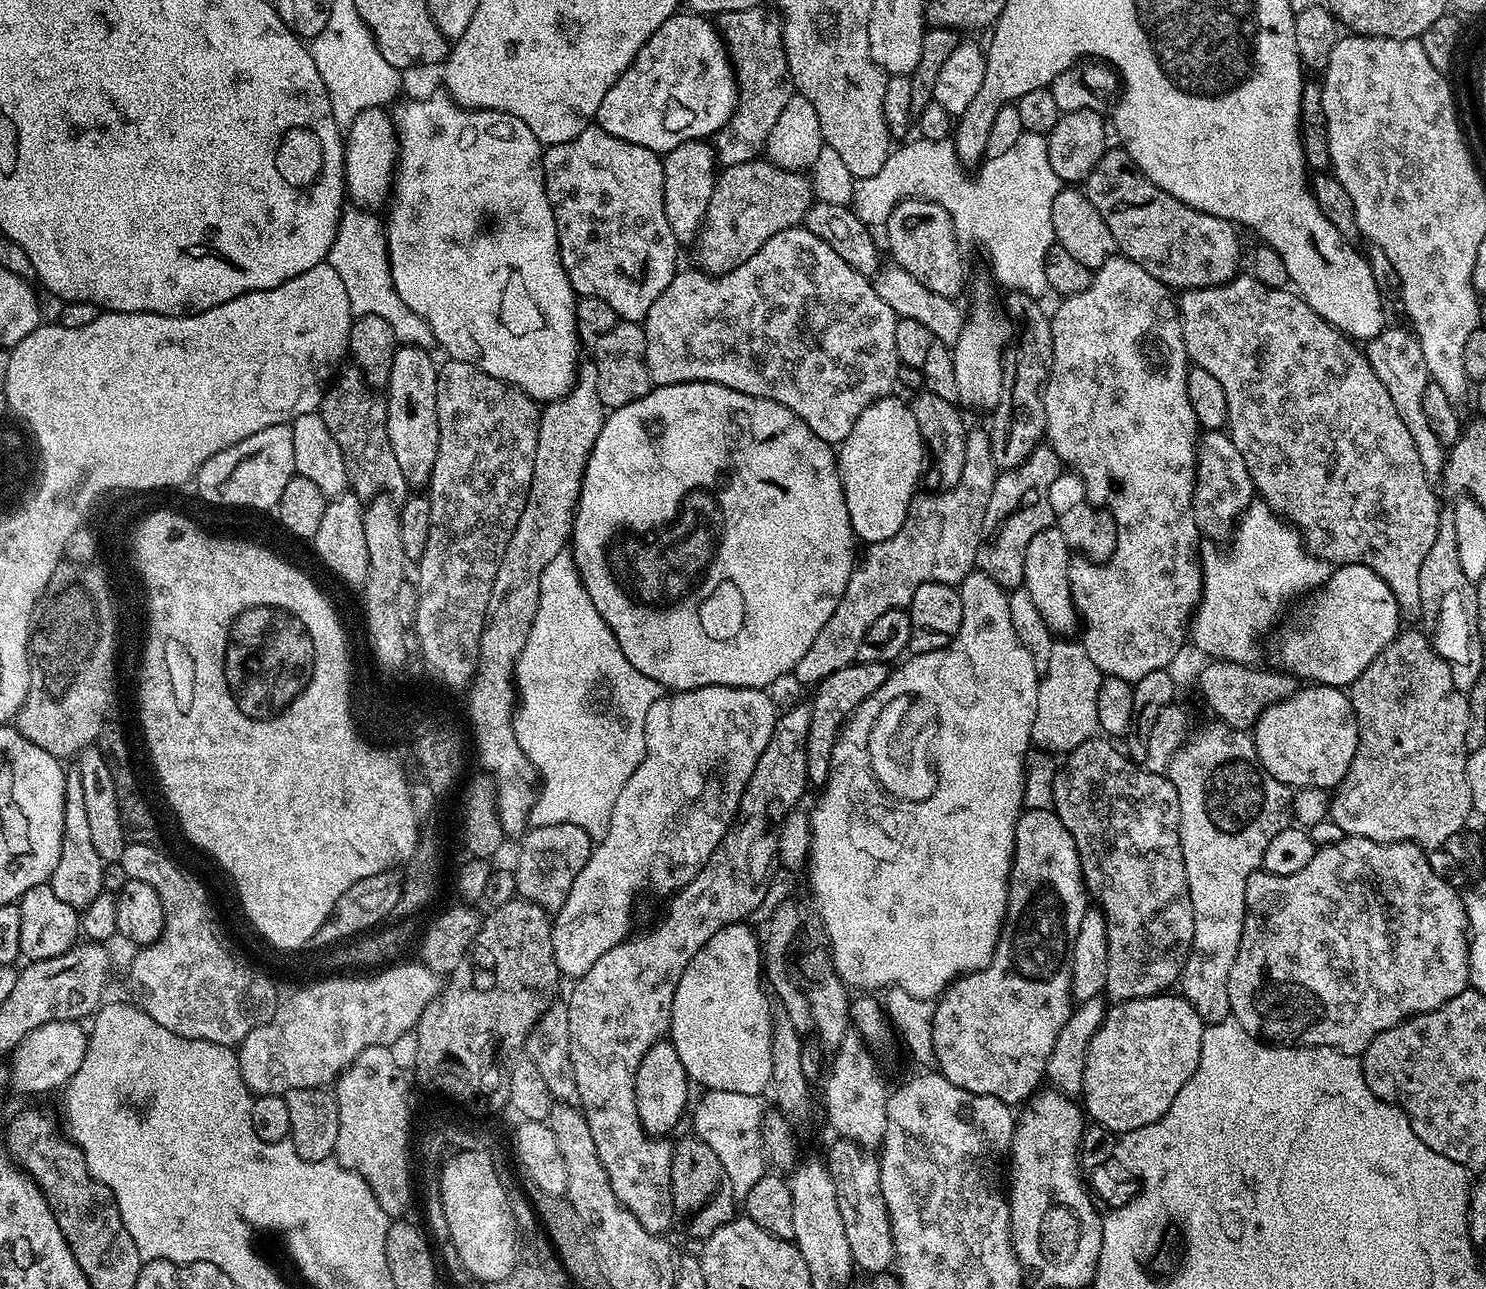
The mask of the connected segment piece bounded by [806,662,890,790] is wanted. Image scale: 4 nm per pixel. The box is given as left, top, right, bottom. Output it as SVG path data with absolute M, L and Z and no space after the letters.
M853 662L846 665L842 670L834 670L830 678L826 678L821 684L815 685L816 697L810 700L812 710L810 722L808 723L808 738L806 740L806 766L808 767L808 783L813 789L823 789L824 783L830 774L830 758L834 754L836 740L840 737L840 729L848 723L848 717L890 674L889 665L865 664Z

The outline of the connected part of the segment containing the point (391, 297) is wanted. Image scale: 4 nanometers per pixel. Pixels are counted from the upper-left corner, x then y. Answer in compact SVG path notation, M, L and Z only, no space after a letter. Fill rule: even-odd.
M348 206L341 211L340 225L336 227L336 237L328 251L327 263L332 265L338 278L342 278L342 286L346 286L350 306L357 317L377 315L383 321L390 322L395 339L401 345L435 349L434 330L430 330L427 322L414 314L414 310L398 298L398 290L394 290L392 268L388 265L386 224L372 212L375 211L364 206Z

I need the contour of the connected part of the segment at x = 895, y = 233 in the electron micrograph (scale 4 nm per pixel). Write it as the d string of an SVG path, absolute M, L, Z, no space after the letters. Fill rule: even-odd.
M889 218L886 231L888 231L888 248L892 251L895 267L906 270L926 290L932 290L934 294L942 294L949 298L959 297L959 292L964 288L964 264L960 261L961 245L956 238L956 231L952 225L952 220L942 220L942 218L932 218L926 224L920 224L918 220L906 220L906 218Z

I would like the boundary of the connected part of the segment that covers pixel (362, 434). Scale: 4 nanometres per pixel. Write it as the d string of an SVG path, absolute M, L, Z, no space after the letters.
M358 367L346 368L327 385L318 419L344 455L347 483L360 501L367 502L381 494L403 501L409 495L410 485L402 474L402 466L398 466L398 458L394 458L394 446L390 446L387 399L367 383Z

